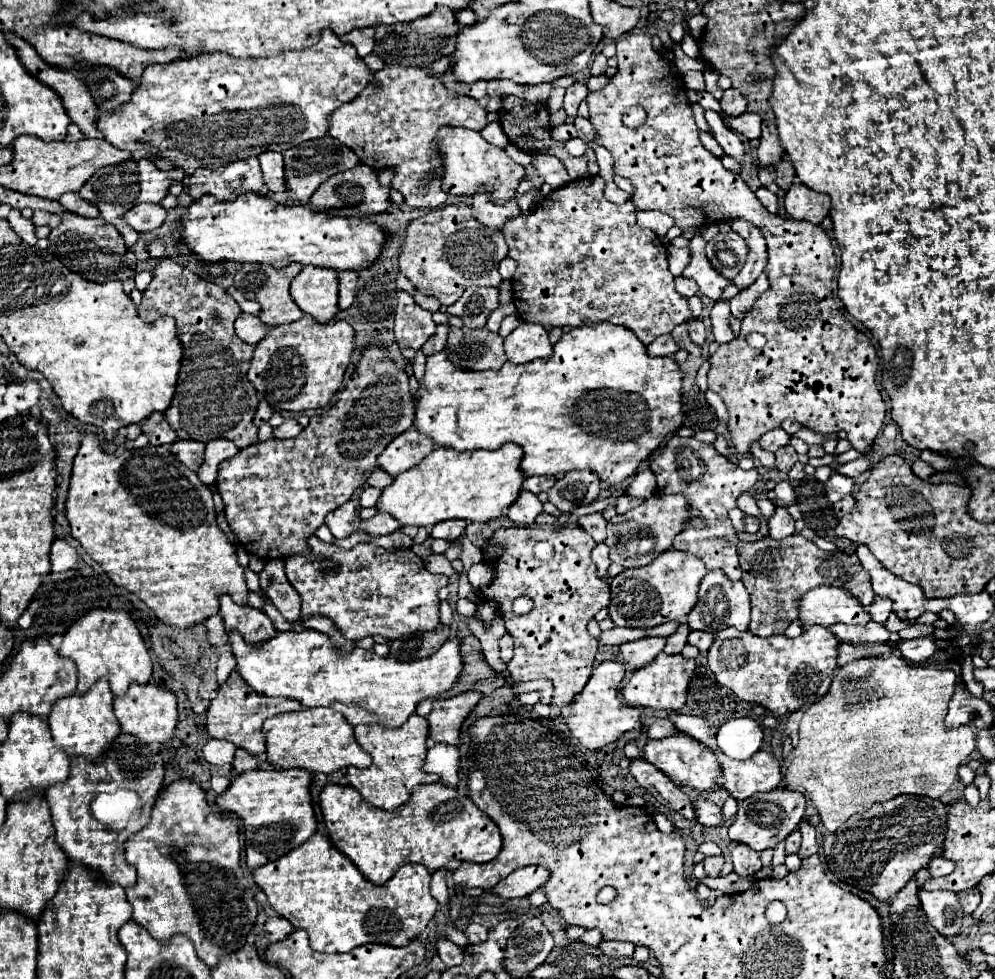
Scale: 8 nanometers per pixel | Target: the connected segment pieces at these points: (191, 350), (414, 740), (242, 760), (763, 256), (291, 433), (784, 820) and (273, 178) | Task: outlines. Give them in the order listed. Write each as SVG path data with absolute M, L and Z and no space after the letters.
M162 258L156 270L150 286L142 292L138 316L142 320L172 316L184 350L176 394L164 412L166 422L172 424L182 440L208 442L228 438L238 448L254 444L258 428L252 424L252 418L258 406L258 392L246 376L254 346L240 340L234 332L234 320L242 314L238 302L216 282L194 274L170 258Z
M412 714L400 728L380 728L378 724L360 724L354 726L356 742L372 756L372 766L368 768L347 768L348 782L362 794L366 802L382 810L396 810L408 800L408 794L418 784L438 782L438 776L424 774L422 762L426 756L426 738L428 722L426 718Z
M236 750L234 754L234 762L232 762L232 768L234 768L234 774L242 774L242 772L248 772L248 770L270 770L274 768L270 762L266 762L264 758L256 758L244 750Z
M736 220L730 224L734 232L738 232L746 244L748 244L748 254L746 254L746 264L742 266L740 274L732 280L740 290L748 288L764 270L768 254L766 254L766 242L760 230L754 224L748 224L744 220Z
M284 420L278 428L274 428L274 438L294 438L298 436L298 432L302 430L302 426L296 420Z
M776 788L770 792L760 792L746 800L738 800L738 812L728 828L728 838L734 842L748 844L752 850L758 852L774 848L778 842L786 840L788 834L798 826L798 822L804 818L804 808L806 808L804 794L788 788Z
M262 152L258 156L262 172L264 172L264 184L272 192L284 190L284 162L280 152Z

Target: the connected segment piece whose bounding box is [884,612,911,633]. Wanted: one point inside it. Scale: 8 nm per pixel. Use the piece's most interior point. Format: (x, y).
(893, 624)

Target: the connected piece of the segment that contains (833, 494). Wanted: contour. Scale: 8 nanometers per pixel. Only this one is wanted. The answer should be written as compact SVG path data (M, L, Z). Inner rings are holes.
M832 472L830 480L826 482L826 496L830 498L830 502L838 502L844 496L852 494L854 490L854 480L848 476L842 476L838 472Z

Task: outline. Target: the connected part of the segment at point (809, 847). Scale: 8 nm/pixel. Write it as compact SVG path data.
M806 818L800 822L798 830L802 832L802 844L800 844L800 858L808 858L812 854L816 854L818 850L818 844L816 844L816 826L812 826Z

